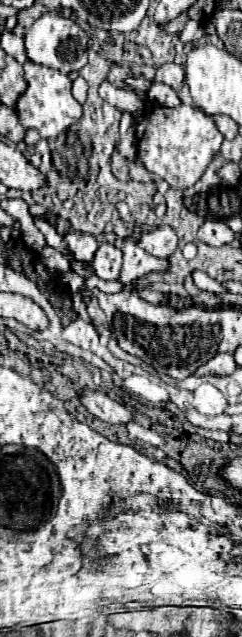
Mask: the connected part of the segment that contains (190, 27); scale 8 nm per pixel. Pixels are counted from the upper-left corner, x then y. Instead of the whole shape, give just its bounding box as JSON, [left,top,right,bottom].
[180,21,204,43]

